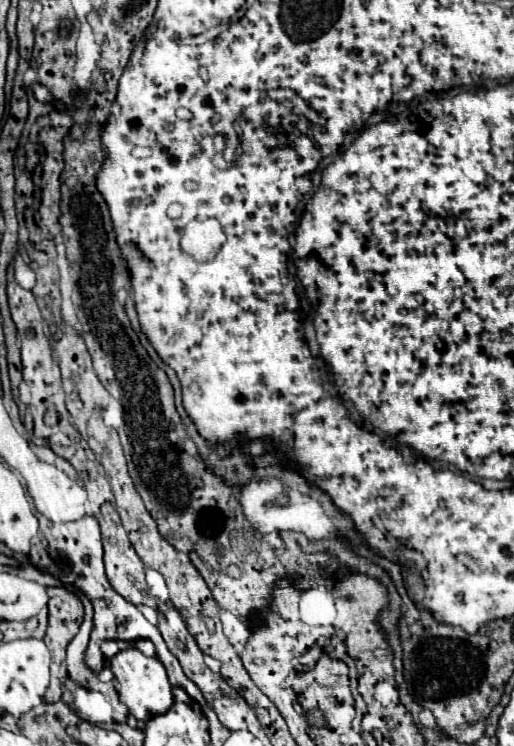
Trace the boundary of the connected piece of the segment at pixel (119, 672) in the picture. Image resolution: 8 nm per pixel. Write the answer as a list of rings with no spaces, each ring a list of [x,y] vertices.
[[[129,647],[119,651],[111,661],[109,667],[115,675],[117,681],[117,693],[121,703],[129,707],[129,713],[135,719],[147,721],[147,717],[153,717],[155,713],[165,713],[173,705],[173,693],[171,693],[171,683],[167,679],[165,667],[157,657],[147,657],[139,649]]]

